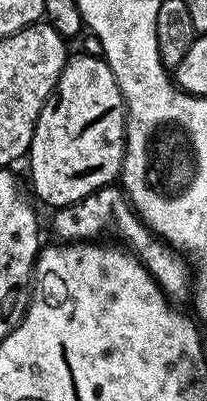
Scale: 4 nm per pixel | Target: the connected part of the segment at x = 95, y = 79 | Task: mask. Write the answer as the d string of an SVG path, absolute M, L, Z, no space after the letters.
M83 52L69 57L56 89L46 100L34 128L26 162L32 165L35 197L51 208L82 201L121 177L124 165L124 97L103 57Z

